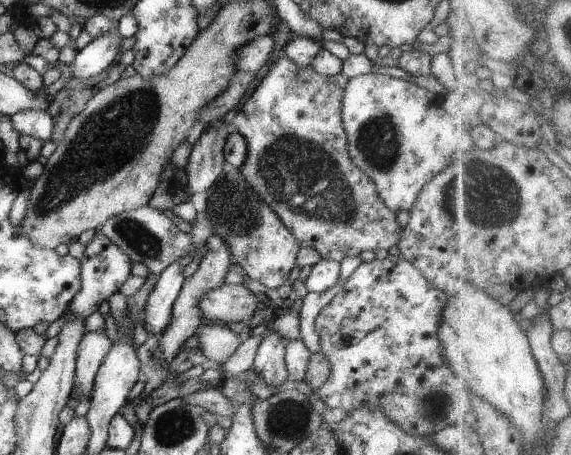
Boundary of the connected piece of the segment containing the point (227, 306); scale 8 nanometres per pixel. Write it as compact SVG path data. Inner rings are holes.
M224 283L220 288L209 290L199 300L199 308L208 321L248 324L257 312L257 298L245 285Z

